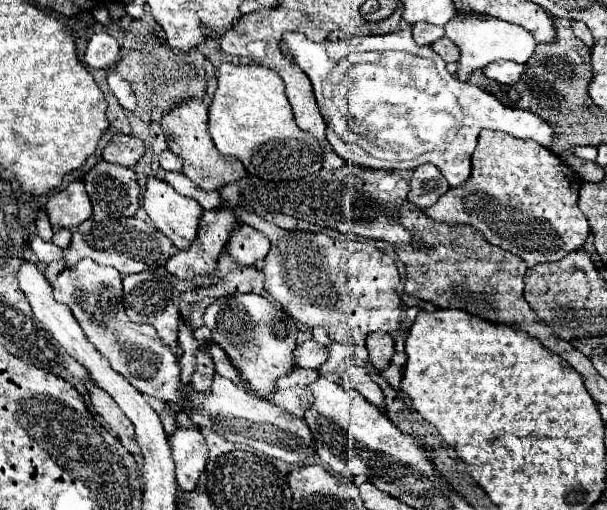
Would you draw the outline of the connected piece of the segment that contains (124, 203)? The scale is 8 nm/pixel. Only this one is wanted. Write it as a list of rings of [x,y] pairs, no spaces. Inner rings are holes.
[[[98,161],[84,177],[88,197],[92,201],[92,219],[132,217],[138,211],[138,177],[130,167]]]

